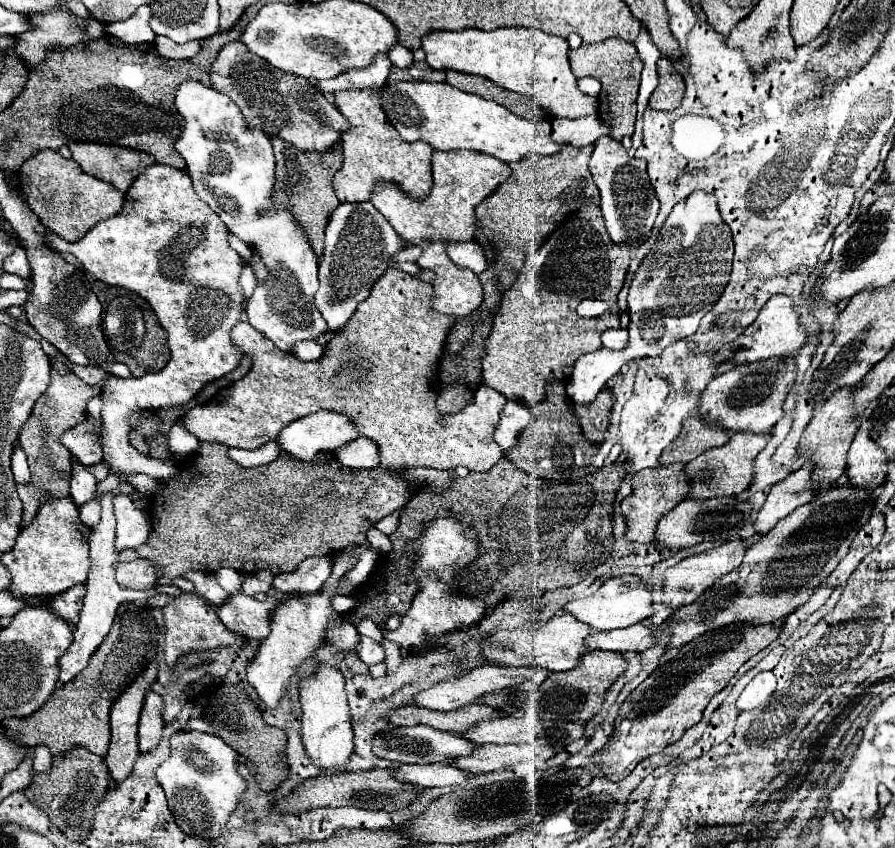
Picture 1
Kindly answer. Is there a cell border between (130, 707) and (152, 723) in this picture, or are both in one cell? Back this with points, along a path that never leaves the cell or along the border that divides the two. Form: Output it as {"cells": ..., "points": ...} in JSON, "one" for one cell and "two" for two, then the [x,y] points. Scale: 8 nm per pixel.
{"cells":"two","points":[[140,752],[138,744],[139,717],[141,714],[142,706],[144,706],[145,695],[148,694],[149,689],[152,689]]}

